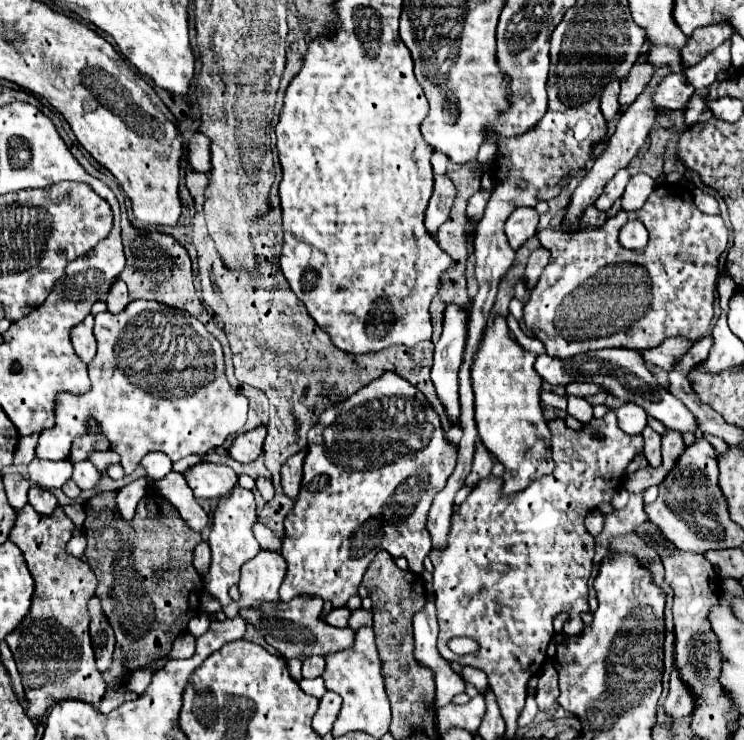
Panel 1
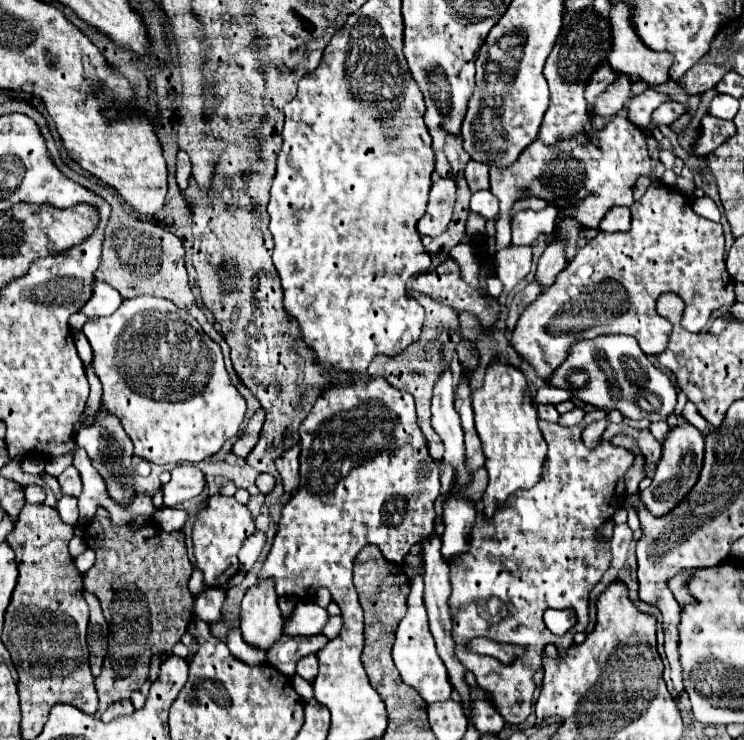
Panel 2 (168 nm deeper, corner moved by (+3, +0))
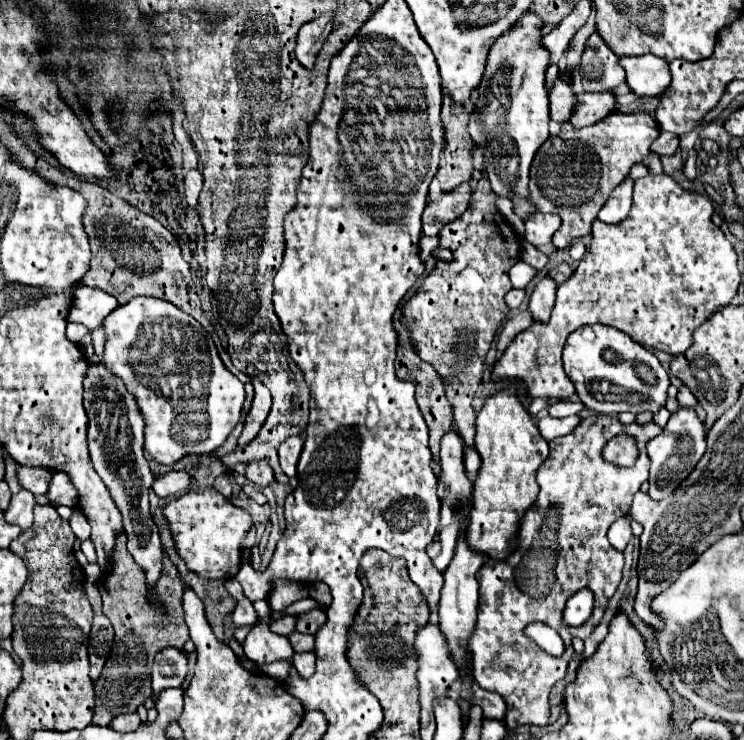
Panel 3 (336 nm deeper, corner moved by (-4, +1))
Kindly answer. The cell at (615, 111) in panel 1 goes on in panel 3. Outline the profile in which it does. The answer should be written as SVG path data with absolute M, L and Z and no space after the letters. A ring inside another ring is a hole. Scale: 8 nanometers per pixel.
M598 32L588 38L588 46L580 62L580 76L586 92L614 90L626 80L624 68L618 64L618 56L606 46Z

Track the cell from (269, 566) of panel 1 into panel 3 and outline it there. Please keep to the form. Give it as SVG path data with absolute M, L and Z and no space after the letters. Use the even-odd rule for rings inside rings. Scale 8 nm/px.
M254 602L254 610L258 614L258 622L250 628L244 640L244 652L256 664L274 662L274 660L290 660L294 650L286 636L274 634L270 630L270 622L274 620L272 608L268 602Z

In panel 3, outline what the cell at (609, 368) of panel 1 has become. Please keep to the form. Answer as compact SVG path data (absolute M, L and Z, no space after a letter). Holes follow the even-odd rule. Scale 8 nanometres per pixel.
M594 324L572 332L564 348L564 368L576 386L578 398L598 414L658 412L666 406L670 388L668 372L652 352L612 326Z

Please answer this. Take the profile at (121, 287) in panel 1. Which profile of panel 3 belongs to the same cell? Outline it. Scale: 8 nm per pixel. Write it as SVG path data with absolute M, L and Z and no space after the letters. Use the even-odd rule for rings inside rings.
M82 284L76 288L76 300L70 310L68 320L80 322L88 328L87 335L80 342L80 346L85 348L82 350L87 357L94 354L92 330L96 330L114 308L118 308L118 300L112 294L106 294L104 290L94 290L94 288L82 286Z

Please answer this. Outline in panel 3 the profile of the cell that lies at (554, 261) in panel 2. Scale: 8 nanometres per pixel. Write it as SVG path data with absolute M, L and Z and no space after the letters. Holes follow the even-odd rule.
M544 276L534 292L532 292L532 298L530 298L530 312L534 316L534 320L540 320L540 322L546 322L550 318L550 312L554 308L554 302L556 302L556 280L552 276Z

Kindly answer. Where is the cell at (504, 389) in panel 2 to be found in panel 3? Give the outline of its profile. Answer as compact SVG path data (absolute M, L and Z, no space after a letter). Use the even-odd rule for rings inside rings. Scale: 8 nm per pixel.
M508 382L508 388L488 396L478 412L476 450L482 458L482 466L474 482L474 502L470 508L466 540L470 548L480 550L486 556L506 558L514 546L520 518L536 502L540 490L536 472L548 458L548 442L524 408L522 396L512 382Z

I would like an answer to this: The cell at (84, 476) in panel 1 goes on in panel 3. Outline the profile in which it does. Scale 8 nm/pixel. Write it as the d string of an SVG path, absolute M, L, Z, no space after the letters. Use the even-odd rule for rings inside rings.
M56 472L52 476L52 482L50 482L50 488L48 488L48 494L50 498L50 504L52 506L70 506L70 508L76 508L78 506L78 490L74 490L74 484L70 482L70 476L62 474L62 472Z

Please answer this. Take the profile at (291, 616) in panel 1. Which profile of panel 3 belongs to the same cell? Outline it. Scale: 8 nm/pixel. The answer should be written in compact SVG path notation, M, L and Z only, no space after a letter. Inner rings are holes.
M290 634L290 644L294 648L294 652L312 652L314 650L314 636L308 636L308 634Z

